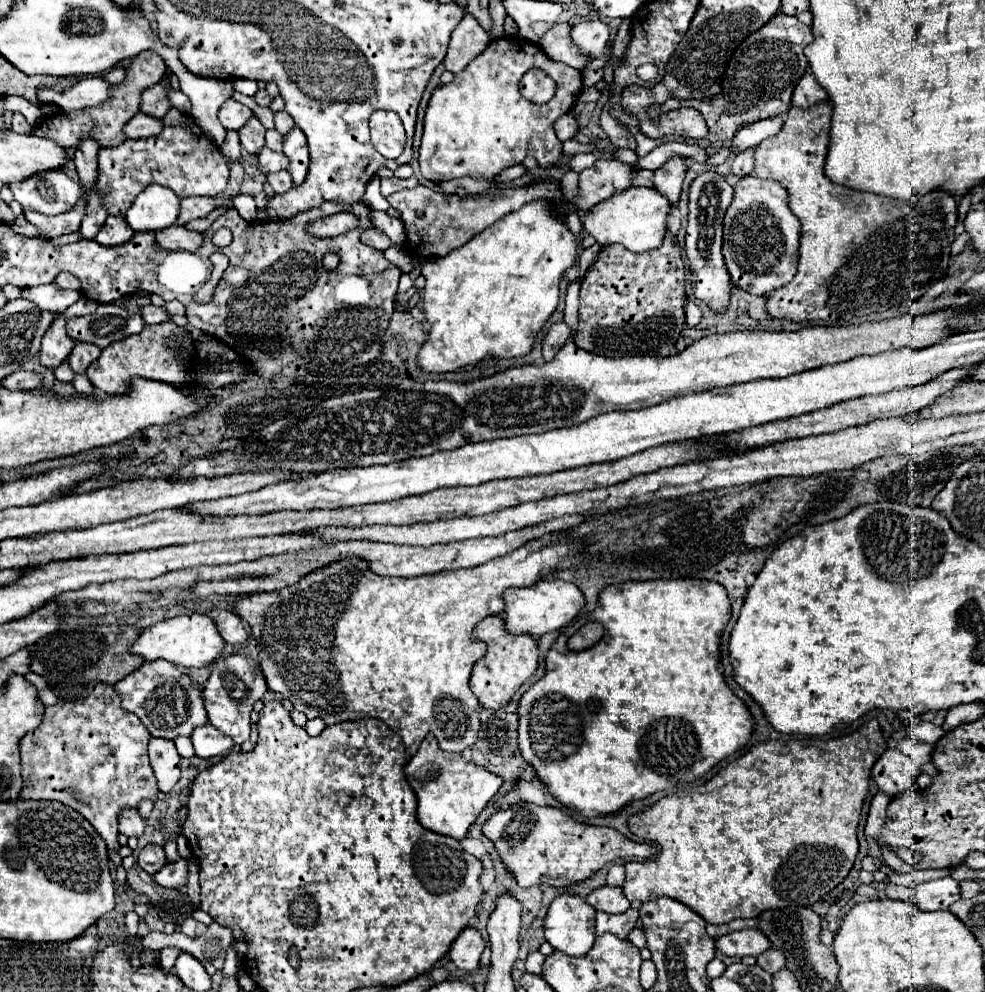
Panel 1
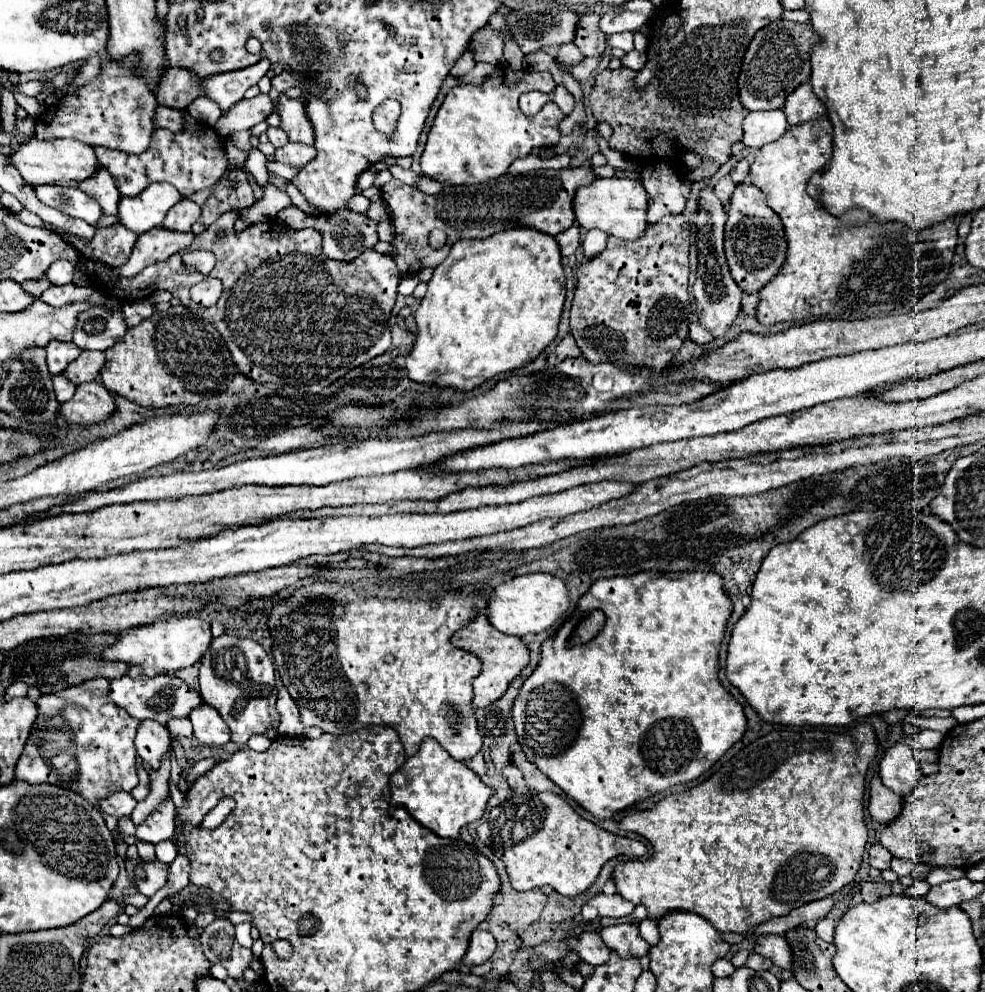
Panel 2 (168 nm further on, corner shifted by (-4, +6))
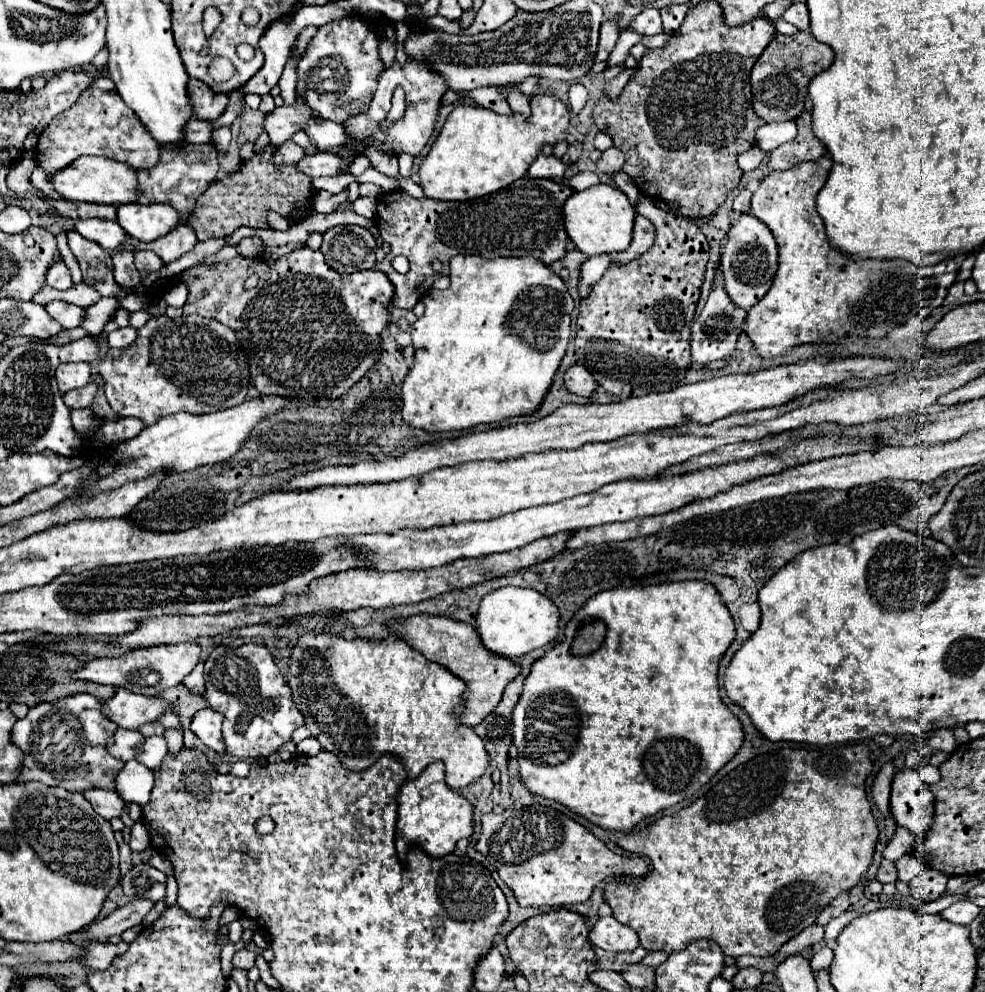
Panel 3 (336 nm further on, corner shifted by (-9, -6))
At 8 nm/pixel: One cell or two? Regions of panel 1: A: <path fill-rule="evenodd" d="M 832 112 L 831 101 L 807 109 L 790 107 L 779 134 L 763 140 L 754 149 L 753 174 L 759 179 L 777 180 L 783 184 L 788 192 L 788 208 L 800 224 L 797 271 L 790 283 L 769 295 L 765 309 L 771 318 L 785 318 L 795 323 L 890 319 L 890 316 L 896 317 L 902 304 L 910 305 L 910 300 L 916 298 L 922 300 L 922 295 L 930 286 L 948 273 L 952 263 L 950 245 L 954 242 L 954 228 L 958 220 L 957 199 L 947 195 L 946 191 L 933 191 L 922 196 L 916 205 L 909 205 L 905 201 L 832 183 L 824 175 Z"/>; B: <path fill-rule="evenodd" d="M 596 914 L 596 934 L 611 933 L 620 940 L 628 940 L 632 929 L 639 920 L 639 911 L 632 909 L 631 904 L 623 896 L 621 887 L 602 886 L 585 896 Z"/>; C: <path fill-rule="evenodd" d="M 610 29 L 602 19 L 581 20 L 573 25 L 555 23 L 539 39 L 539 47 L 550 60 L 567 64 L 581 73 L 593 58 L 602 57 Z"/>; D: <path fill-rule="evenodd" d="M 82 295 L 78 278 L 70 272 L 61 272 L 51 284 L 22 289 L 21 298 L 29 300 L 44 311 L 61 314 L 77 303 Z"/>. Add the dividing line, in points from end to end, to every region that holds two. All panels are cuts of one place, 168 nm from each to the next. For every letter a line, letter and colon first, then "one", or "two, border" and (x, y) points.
A: one
B: two, border (630, 908), (620, 914), (607, 914), (604, 911), (597, 912)
C: two, border (572, 25), (570, 32), (573, 41), (583, 51), (593, 57)
D: two, border (53, 283), (62, 288), (80, 291)

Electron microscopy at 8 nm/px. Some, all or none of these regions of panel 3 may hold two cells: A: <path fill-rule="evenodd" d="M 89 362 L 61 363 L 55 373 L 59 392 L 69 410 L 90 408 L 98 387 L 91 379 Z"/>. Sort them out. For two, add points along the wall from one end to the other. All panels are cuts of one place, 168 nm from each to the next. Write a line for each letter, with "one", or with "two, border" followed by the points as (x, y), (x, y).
A: two, border (91, 380), (83, 387), (70, 389), (62, 395)

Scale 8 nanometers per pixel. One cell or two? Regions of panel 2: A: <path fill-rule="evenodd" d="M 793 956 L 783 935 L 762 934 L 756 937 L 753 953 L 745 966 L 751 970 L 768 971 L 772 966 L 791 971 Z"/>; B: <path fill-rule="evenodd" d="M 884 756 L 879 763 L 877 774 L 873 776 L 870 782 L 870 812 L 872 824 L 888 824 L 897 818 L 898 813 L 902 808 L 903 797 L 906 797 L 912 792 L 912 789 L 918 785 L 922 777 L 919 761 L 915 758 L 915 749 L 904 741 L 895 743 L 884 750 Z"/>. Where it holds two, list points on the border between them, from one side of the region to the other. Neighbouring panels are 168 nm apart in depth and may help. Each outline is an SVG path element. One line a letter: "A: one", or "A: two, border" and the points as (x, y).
A: two, border (753, 953), (757, 952), (767, 957), (775, 965)
B: two, border (878, 774), (880, 780), (886, 786), (902, 797)

